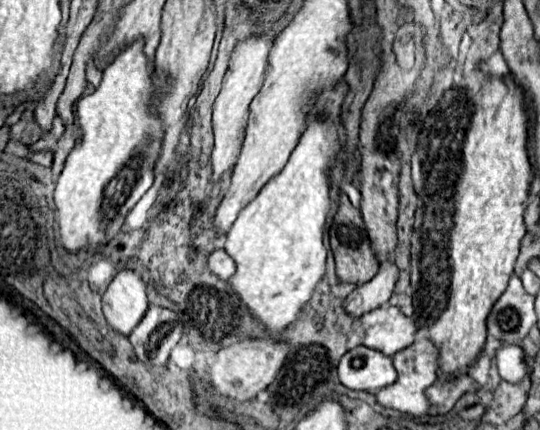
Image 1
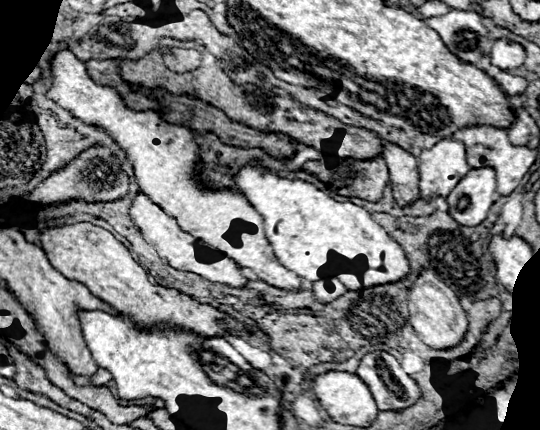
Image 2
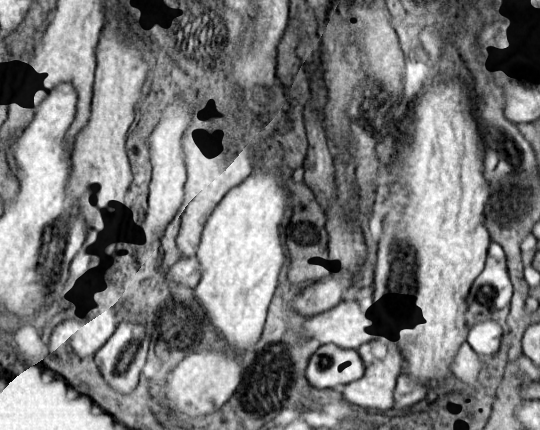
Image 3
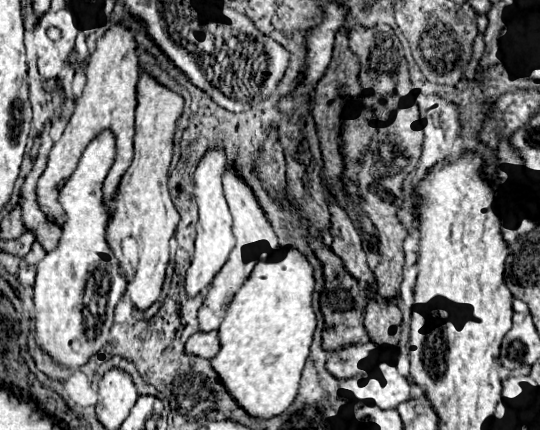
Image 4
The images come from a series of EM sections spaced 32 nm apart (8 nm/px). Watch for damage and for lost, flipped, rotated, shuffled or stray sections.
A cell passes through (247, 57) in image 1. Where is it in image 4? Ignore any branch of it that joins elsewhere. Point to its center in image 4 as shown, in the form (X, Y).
(215, 237)

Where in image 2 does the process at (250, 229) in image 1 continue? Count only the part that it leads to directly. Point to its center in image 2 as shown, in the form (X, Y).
(324, 238)

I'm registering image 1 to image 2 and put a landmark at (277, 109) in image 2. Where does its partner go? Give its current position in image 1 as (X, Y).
(383, 156)

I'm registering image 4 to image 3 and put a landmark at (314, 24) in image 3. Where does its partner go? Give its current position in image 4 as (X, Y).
(357, 63)

